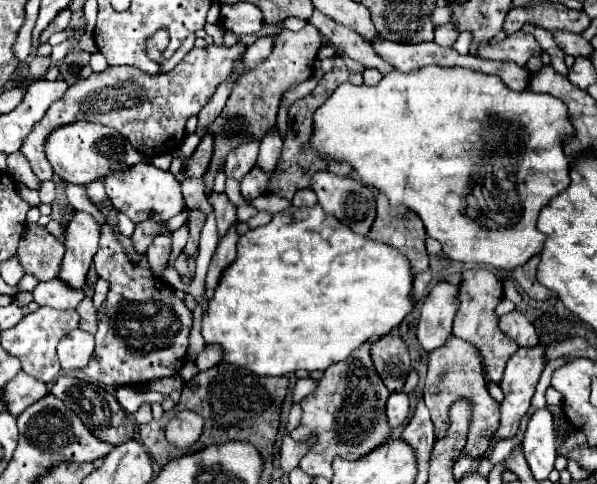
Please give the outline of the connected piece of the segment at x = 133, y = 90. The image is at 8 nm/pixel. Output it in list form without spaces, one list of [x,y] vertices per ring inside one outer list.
[[[210,44],[204,48],[192,48],[172,72],[156,76],[150,76],[132,66],[110,66],[100,74],[92,74],[90,78],[72,84],[66,94],[48,108],[42,122],[38,122],[30,136],[26,136],[26,142],[22,142],[22,154],[40,180],[50,180],[54,170],[44,154],[46,134],[58,126],[66,126],[78,120],[100,122],[120,130],[132,142],[132,146],[148,158],[174,152],[180,146],[180,140],[184,140],[184,126],[188,118],[196,116],[202,106],[206,106],[210,94],[214,94],[214,90],[230,76],[234,60],[244,50],[244,44]]]

